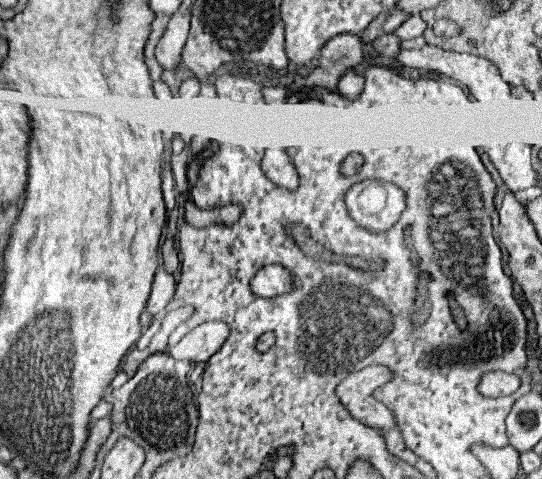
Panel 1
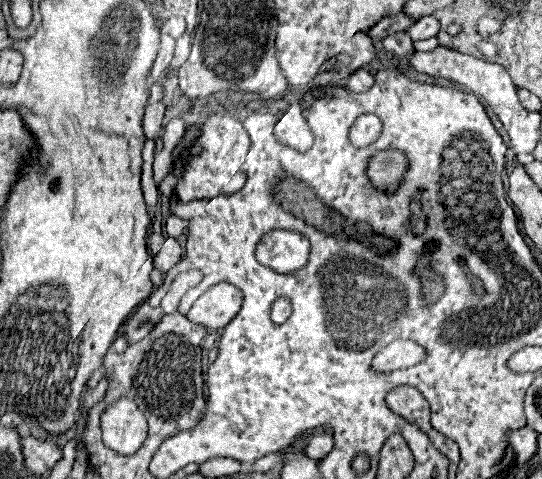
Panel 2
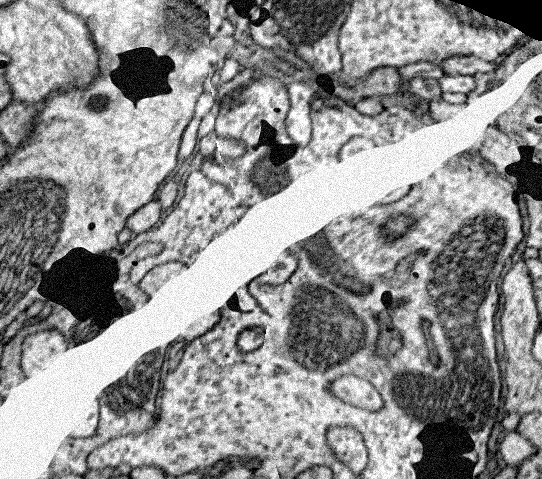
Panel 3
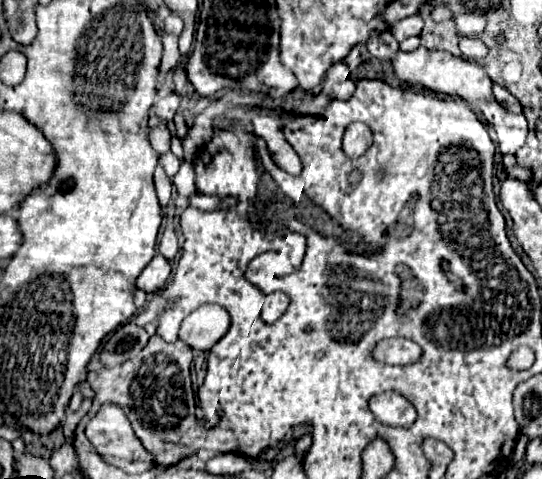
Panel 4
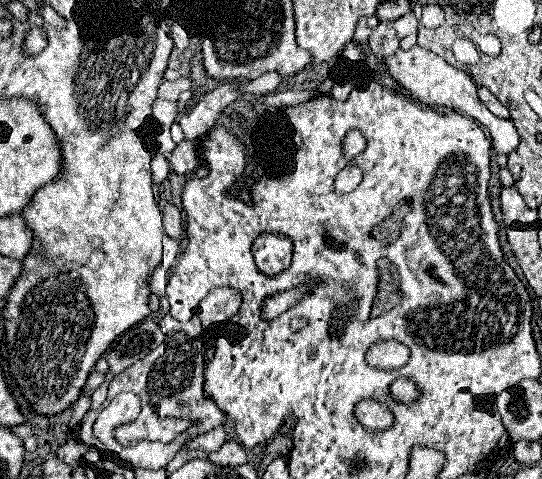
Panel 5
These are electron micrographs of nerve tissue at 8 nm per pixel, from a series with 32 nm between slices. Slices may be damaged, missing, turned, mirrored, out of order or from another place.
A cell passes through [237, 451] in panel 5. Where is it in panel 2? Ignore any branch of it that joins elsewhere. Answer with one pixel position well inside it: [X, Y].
[215, 468]

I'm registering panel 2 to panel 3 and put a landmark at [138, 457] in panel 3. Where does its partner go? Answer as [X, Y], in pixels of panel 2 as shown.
[201, 451]

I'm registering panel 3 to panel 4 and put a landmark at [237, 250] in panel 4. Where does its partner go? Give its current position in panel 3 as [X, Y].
[223, 223]

